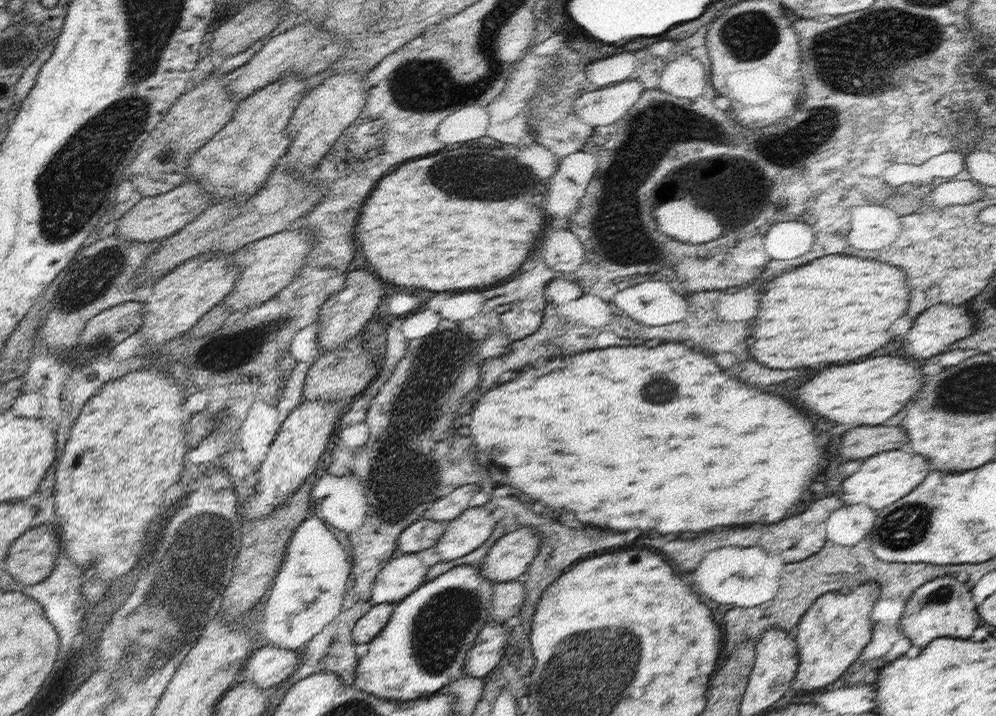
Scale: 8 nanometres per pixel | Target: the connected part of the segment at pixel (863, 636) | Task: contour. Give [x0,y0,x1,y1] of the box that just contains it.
[792,581,881,696]

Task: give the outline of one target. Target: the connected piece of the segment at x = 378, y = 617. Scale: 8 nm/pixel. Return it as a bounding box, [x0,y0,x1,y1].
[352,603,395,644]

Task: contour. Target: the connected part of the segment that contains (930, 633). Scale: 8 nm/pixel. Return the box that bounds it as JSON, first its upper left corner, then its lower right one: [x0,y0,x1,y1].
[898,576,980,648]

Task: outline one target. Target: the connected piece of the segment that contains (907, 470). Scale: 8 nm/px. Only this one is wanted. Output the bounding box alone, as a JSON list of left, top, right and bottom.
[841,446,932,510]

